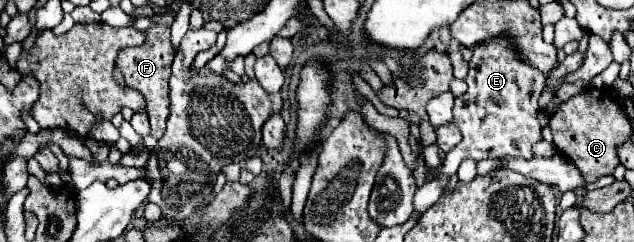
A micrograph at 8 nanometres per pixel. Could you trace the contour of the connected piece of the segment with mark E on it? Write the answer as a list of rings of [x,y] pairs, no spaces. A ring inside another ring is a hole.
[[[507,33],[491,37],[473,47],[473,57],[469,61],[469,73],[465,81],[469,89],[465,95],[455,99],[453,107],[453,121],[459,127],[463,141],[447,153],[443,165],[437,169],[437,179],[417,189],[415,211],[419,213],[425,213],[425,209],[429,209],[439,199],[463,159],[481,161],[503,155],[531,159],[531,145],[541,139],[541,127],[537,121],[537,99],[543,91],[547,75],[523,61],[519,49],[513,45]]]

